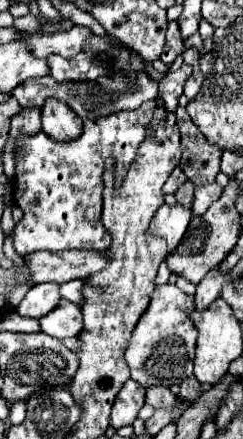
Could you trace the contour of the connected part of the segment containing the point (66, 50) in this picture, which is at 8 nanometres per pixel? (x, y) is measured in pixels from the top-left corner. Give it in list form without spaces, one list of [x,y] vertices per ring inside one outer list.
[[[72,27],[70,31],[58,31],[58,33],[36,33],[36,35],[20,35],[18,39],[30,47],[30,53],[38,59],[46,59],[48,55],[60,55],[60,57],[74,57],[82,51],[84,41],[92,35],[86,27]]]

